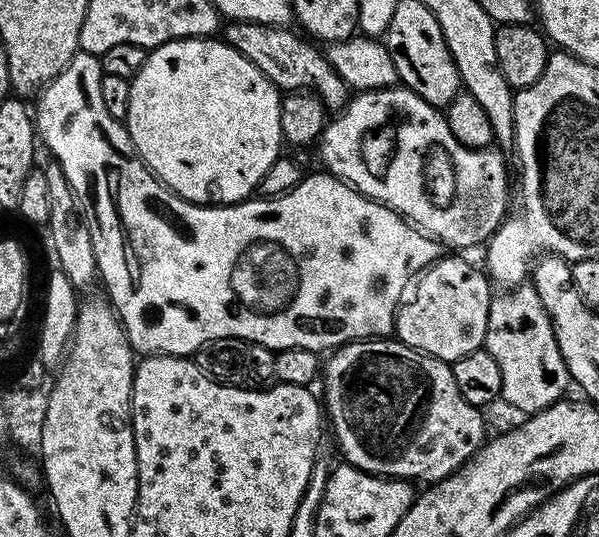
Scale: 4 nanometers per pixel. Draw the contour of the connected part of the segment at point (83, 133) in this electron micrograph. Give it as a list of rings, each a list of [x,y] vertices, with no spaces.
[[[78,51],[71,62],[62,70],[50,84],[45,85],[36,97],[35,132],[43,143],[49,147],[49,152],[55,163],[63,170],[67,182],[77,199],[79,210],[83,218],[94,220],[93,245],[97,259],[97,275],[100,282],[105,283],[103,289],[112,309],[117,313],[121,325],[125,327],[125,337],[129,345],[137,354],[160,354],[163,356],[192,357],[208,340],[218,340],[224,336],[234,336],[236,340],[243,340],[255,344],[262,344],[274,350],[283,348],[306,348],[318,354],[324,353],[324,348],[336,350],[350,340],[364,340],[366,338],[385,338],[394,331],[397,310],[406,295],[405,283],[409,276],[416,277],[418,273],[437,263],[443,256],[441,241],[426,236],[420,228],[413,227],[408,220],[404,220],[397,212],[387,206],[367,198],[362,192],[357,192],[350,184],[344,184],[337,176],[330,176],[324,170],[318,170],[314,176],[306,175],[301,183],[285,192],[281,196],[268,198],[250,198],[239,204],[224,206],[202,206],[192,204],[170,188],[165,187],[145,163],[138,156],[128,127],[122,121],[111,118],[107,114],[107,106],[103,106],[103,98],[99,91],[99,82],[104,72],[101,68],[100,57],[89,52]]]

